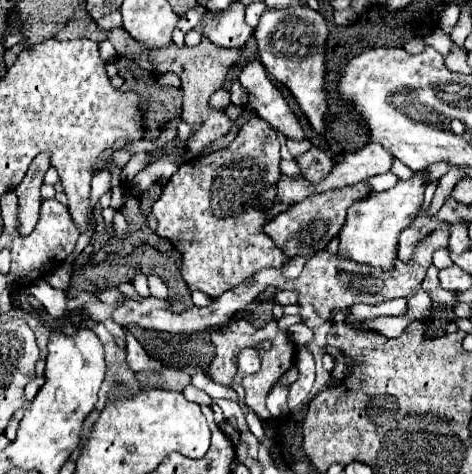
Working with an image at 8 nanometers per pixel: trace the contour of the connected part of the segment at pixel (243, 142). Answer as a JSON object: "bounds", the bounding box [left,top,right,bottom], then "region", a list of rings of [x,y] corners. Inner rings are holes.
{"bounds":[153,118,289,298],"region":[[[251,118],[245,122],[235,140],[213,154],[201,156],[193,162],[183,164],[167,182],[161,192],[161,198],[153,204],[153,214],[157,216],[155,234],[167,238],[173,248],[181,254],[181,276],[187,282],[189,290],[201,290],[211,298],[221,296],[227,290],[233,290],[249,280],[259,270],[265,268],[283,268],[289,258],[281,248],[275,246],[269,234],[263,232],[263,226],[271,220],[263,210],[269,210],[277,202],[277,182],[281,180],[279,170],[281,154],[277,132],[261,118]]]}

